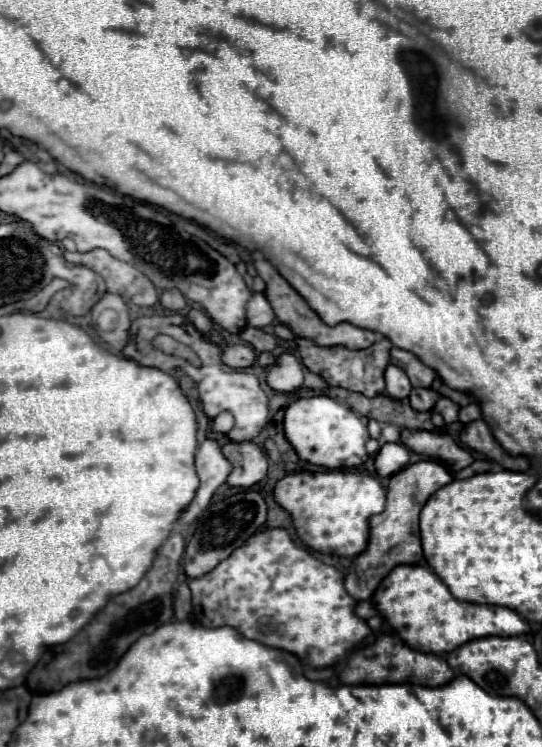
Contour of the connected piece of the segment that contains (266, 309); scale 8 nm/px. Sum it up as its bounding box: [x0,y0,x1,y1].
[246,293,274,327]

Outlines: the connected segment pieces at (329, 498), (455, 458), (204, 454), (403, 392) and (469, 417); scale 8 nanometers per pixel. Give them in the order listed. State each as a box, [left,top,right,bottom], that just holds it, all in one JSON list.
[[276,471,386,557],[402,431,474,473],[176,439,230,525],[384,365,412,399],[460,403,482,423]]

